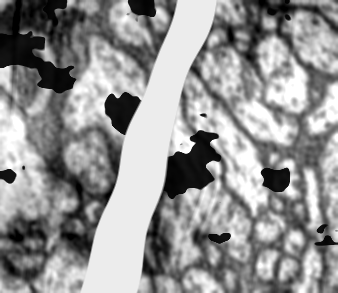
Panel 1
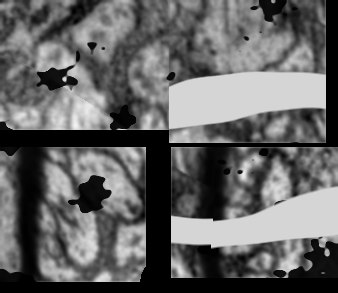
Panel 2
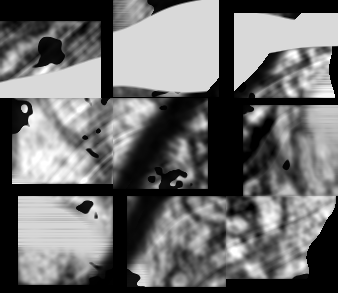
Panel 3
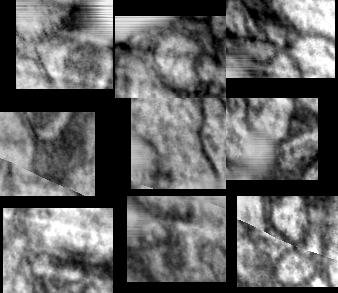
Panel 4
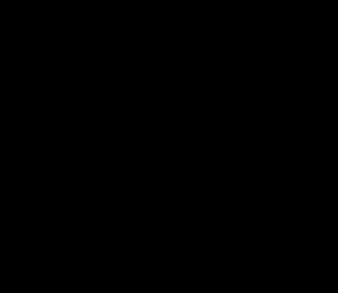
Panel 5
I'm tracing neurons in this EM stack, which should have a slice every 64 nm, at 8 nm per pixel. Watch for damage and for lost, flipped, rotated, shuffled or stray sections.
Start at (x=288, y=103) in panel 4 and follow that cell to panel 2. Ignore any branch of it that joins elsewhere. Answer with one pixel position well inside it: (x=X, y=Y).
(x=77, y=217)

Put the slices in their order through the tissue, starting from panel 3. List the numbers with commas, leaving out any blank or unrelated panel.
3, 2, 1, 4

